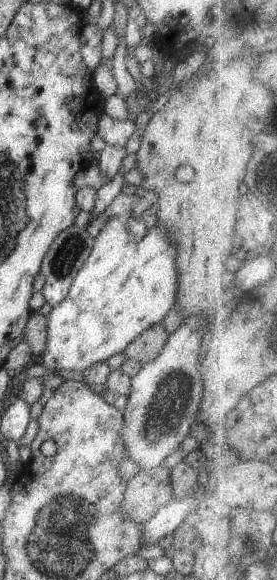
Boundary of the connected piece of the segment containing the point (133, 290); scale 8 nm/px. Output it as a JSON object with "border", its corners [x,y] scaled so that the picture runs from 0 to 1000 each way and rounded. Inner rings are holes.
{"border":[[[448,372],[404,374],[343,410],[332,434],[282,467],[238,516],[188,529],[188,536],[173,540],[170,588],[144,626],[188,640],[300,643],[339,626],[390,624],[408,612],[444,609],[505,574],[552,559],[588,557],[635,519],[628,443],[635,429],[570,384],[509,410],[451,390]]]}

